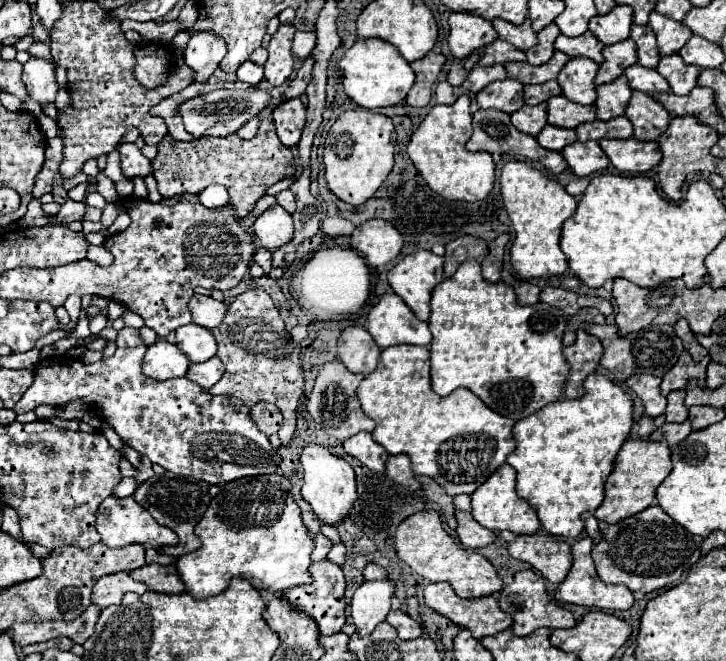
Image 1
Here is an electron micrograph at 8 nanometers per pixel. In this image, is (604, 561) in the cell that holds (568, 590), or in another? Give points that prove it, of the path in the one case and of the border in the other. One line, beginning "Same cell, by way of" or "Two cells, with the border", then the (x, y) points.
Two cells, with the border (594, 544), (591, 552), (591, 558), (593, 559), (597, 571), (597, 576), (599, 576), (599, 578), (605, 584), (608, 585), (625, 585), (633, 593)

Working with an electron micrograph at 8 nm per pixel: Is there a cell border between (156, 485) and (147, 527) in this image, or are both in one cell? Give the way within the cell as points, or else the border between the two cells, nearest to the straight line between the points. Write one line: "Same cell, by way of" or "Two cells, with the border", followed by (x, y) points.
Two cells, with the border (133, 495), (133, 498), (159, 524), (171, 528), (178, 536), (177, 545), (166, 545), (158, 547), (158, 549)

